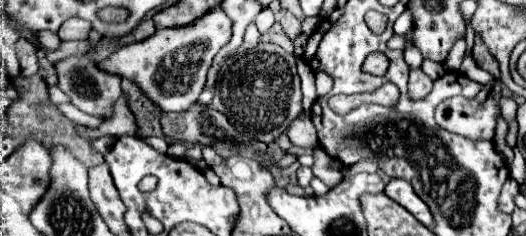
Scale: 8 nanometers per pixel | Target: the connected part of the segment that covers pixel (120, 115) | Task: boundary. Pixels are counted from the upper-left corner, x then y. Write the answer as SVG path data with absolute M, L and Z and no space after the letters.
M121 96L117 100L117 104L113 104L111 116L105 118L99 128L85 128L85 126L75 124L75 130L79 132L81 138L87 138L87 140L95 140L101 136L135 136L135 138L139 138L137 136L137 122L135 122L133 112L127 106L125 96Z

